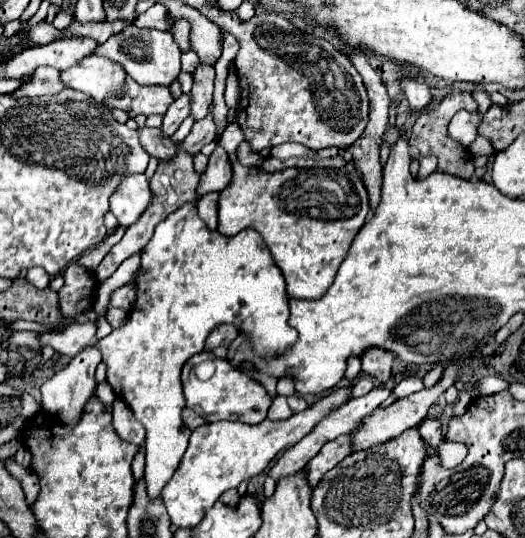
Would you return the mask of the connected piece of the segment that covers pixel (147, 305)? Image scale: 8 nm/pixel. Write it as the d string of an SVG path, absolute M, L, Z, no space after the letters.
M217 147L209 157L209 165L205 173L201 175L197 199L179 207L165 221L161 221L155 227L151 241L141 251L141 269L135 279L137 299L123 327L113 329L113 333L101 341L97 341L93 335L93 323L71 321L57 333L37 333L41 347L51 345L55 351L67 357L75 357L85 347L99 347L99 351L103 353L103 361L107 363L107 383L113 387L117 395L125 397L135 419L147 429L145 481L147 481L147 493L151 497L157 497L161 493L161 489L175 473L187 449L191 431L181 421L185 399L183 399L179 375L181 375L183 363L195 353L203 351L207 335L223 323L235 325L239 333L243 333L251 341L255 355L267 361L289 351L289 347L295 345L295 339L297 339L297 331L287 325L289 295L285 291L285 279L279 267L275 265L273 257L269 255L269 249L265 241L261 239L261 235L255 229L243 229L237 235L227 237L227 235L221 235L219 231L209 231L207 225L197 217L197 201L207 193L223 191L229 185L229 179L231 179L231 167L229 167L227 151L223 147Z

